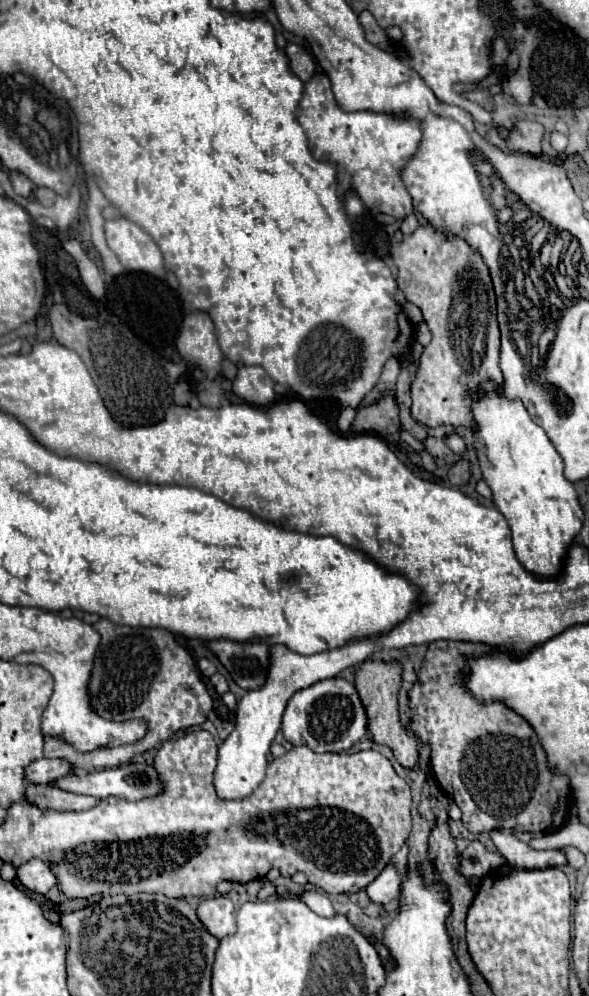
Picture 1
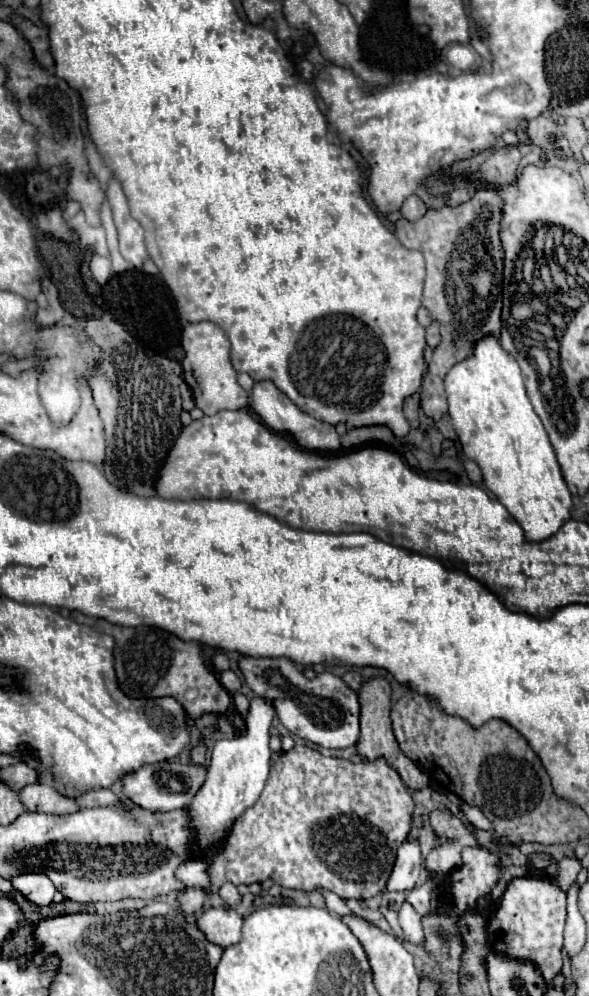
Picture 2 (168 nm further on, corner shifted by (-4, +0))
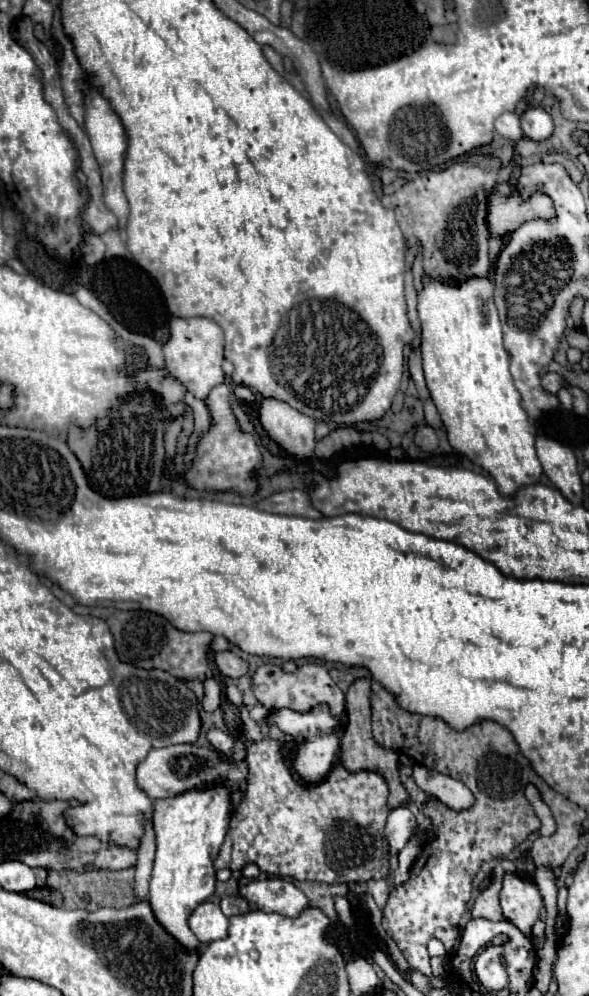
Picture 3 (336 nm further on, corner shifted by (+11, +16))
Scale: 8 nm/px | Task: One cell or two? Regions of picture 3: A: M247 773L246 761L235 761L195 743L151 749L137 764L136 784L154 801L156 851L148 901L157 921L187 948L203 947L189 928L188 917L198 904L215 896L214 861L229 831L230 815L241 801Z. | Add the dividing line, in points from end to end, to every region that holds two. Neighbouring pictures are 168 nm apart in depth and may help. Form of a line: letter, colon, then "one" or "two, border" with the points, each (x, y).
A: two, border (242, 788), (230, 788), (220, 781), (210, 781), (154, 801)

